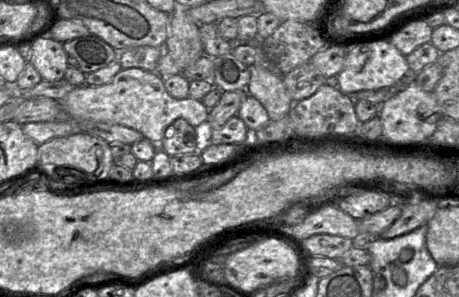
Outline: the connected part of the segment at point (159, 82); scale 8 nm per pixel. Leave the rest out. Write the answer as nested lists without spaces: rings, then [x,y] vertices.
[[[139,68],[121,69],[112,82],[102,86],[89,86],[87,84],[76,87],[61,100],[67,119],[55,122],[26,123],[22,125],[22,130],[37,145],[41,145],[53,138],[67,137],[77,133],[89,133],[95,124],[99,122],[115,123],[132,128],[140,132],[144,139],[159,145],[168,134],[168,129],[176,119],[184,119],[195,128],[205,130],[208,127],[209,109],[205,107],[201,100],[195,100],[190,96],[185,99],[172,97],[165,88],[164,79],[155,71],[146,71]]]

